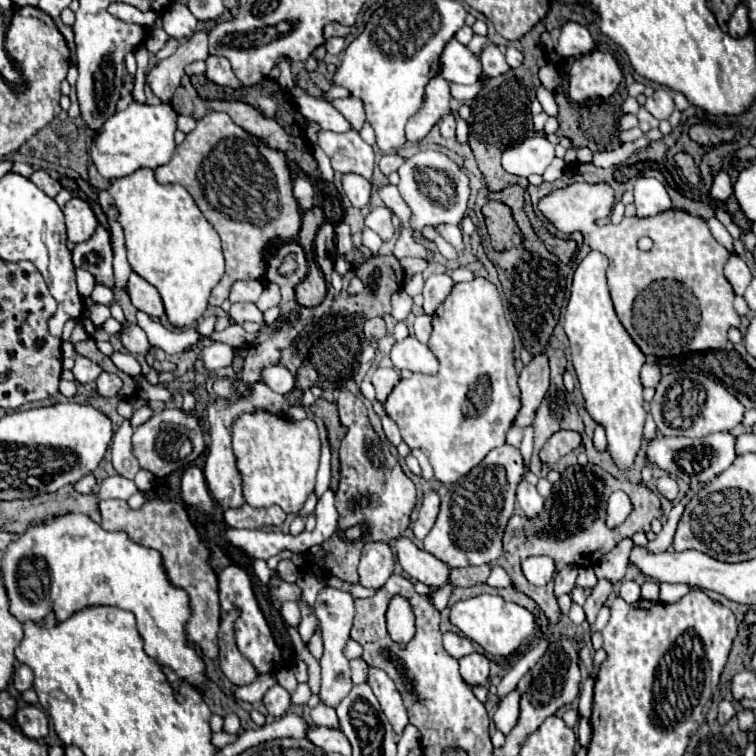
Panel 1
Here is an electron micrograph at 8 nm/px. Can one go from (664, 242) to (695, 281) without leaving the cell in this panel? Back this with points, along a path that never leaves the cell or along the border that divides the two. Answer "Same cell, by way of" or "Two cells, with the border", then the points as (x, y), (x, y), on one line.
Same cell, by way of (681, 264)

